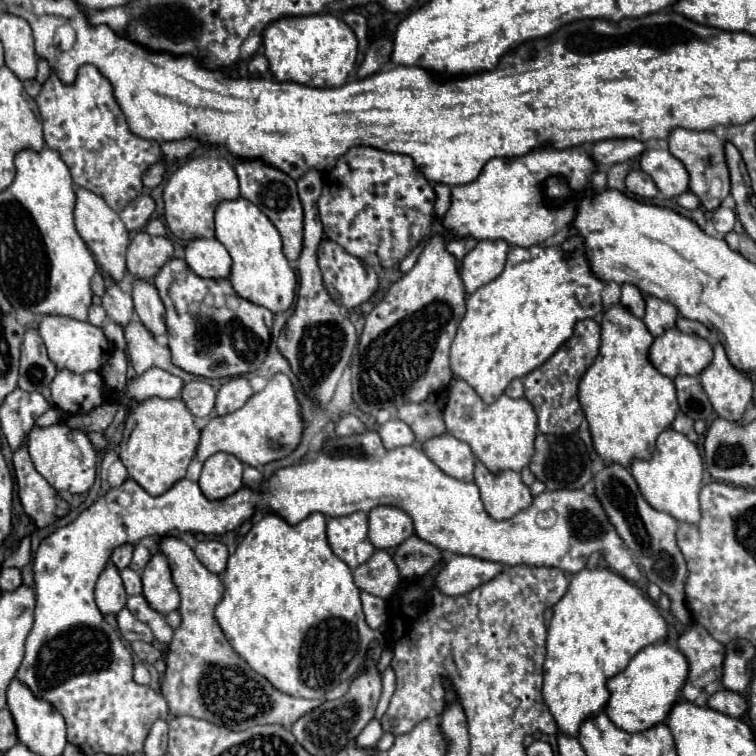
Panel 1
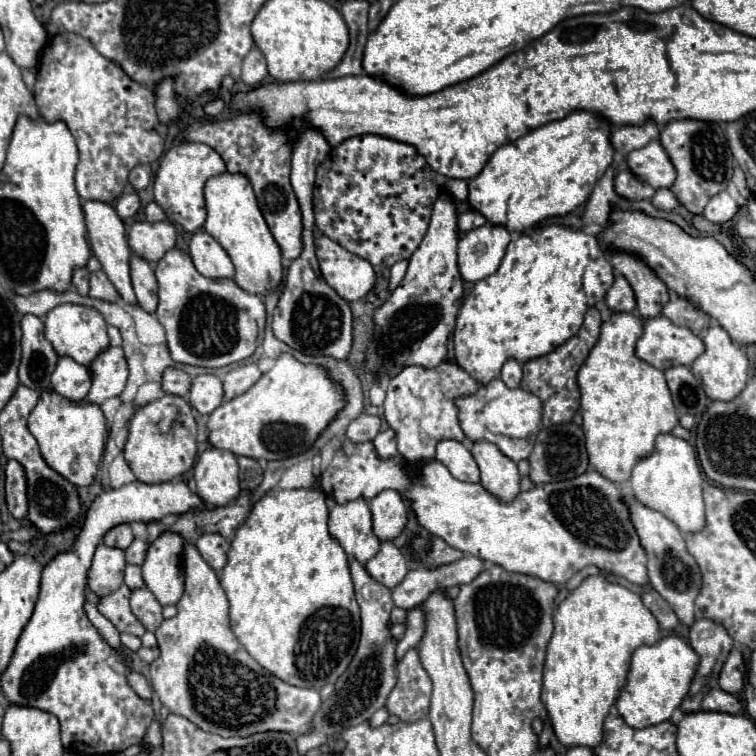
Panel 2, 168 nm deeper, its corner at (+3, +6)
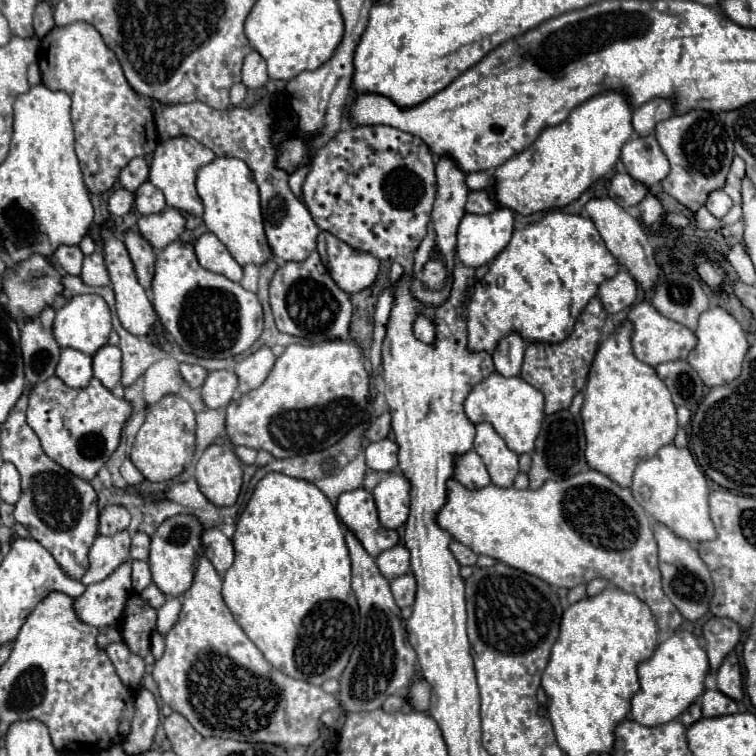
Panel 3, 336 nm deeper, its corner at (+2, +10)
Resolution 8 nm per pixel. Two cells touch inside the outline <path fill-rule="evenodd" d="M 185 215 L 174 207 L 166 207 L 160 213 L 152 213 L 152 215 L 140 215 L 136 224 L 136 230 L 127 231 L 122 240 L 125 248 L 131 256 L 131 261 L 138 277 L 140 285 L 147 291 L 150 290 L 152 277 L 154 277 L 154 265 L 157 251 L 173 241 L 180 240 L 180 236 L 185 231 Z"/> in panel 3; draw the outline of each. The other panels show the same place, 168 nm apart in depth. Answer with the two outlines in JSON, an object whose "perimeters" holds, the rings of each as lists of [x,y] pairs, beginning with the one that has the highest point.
{"perimeters":[[[[166,207],[160,213],[140,215],[136,230],[141,233],[156,251],[162,250],[173,241],[180,240],[185,231],[185,215],[174,207]]],[[[128,230],[122,241],[131,256],[140,285],[149,291],[152,277],[154,277],[157,251],[154,250],[151,243],[141,233],[138,233],[138,230]]]]}

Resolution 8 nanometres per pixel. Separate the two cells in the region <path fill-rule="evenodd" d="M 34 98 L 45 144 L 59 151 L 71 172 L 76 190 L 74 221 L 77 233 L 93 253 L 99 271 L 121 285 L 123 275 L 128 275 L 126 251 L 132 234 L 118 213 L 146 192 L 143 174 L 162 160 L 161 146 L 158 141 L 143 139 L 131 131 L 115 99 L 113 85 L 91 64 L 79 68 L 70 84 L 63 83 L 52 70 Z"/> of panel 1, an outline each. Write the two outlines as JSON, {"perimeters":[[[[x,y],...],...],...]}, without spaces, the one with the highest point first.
{"perimeters":[[[[83,65],[70,84],[63,83],[52,70],[34,98],[45,144],[59,151],[69,166],[75,188],[99,195],[117,214],[146,192],[143,174],[162,160],[161,146],[158,141],[143,139],[131,131],[115,99],[113,85],[97,67]]],[[[75,188],[76,204],[74,210],[74,221],[77,233],[85,241],[87,248],[93,253],[99,271],[103,275],[108,275],[114,282],[121,285],[123,275],[127,277],[128,271],[126,266],[126,251],[131,240],[131,232],[125,228],[125,225],[119,218],[116,211],[113,211],[105,200],[92,191],[84,188]]]]}

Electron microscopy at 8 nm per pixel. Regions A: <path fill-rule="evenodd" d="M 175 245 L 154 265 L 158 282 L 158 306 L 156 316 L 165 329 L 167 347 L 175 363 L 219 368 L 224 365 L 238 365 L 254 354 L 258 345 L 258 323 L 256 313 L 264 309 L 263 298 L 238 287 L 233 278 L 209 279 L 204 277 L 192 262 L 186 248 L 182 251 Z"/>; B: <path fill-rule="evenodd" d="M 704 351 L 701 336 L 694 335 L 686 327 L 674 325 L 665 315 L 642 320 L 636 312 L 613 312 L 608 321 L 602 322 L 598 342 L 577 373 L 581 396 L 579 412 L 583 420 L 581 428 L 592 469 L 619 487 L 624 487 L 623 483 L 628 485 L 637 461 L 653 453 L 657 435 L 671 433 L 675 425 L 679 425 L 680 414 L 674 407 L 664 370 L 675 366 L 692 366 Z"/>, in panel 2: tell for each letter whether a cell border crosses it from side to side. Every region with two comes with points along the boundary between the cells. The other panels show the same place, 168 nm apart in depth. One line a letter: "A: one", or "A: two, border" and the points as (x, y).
A: one
B: two, border (643, 320), (643, 332), (635, 342), (635, 354), (663, 371)

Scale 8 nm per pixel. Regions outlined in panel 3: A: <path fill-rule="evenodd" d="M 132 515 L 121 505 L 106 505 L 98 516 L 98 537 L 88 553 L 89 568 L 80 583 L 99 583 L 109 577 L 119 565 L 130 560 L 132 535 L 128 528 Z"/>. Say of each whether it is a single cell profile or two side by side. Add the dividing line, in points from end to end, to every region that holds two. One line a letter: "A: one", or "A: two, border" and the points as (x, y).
A: two, border (127, 530), (119, 530), (108, 535), (98, 534)

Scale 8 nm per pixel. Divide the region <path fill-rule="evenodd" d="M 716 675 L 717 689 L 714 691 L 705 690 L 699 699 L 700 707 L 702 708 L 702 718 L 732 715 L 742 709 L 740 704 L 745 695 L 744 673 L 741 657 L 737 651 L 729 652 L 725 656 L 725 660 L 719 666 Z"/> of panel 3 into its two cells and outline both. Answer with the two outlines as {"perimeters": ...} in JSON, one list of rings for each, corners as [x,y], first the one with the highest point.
{"perimeters":[[[[737,651],[729,652],[716,672],[717,689],[741,704],[745,695],[744,673],[741,657]]],[[[718,689],[714,691],[705,690],[699,702],[702,708],[702,718],[732,715],[742,709],[740,703],[733,701]]]]}

